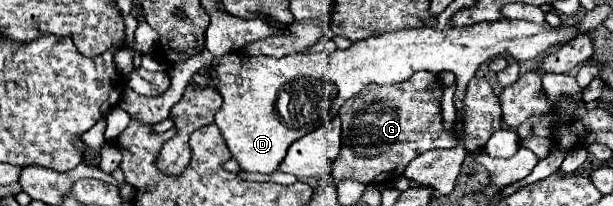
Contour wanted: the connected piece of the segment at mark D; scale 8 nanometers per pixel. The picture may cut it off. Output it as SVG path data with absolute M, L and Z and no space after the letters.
M499 19L491 23L451 27L443 31L429 27L393 31L357 41L345 51L335 49L333 53L295 53L281 59L265 55L249 57L243 53L227 53L213 65L219 77L217 91L223 97L223 105L215 113L215 123L223 139L227 141L233 159L245 171L273 173L281 165L293 141L325 125L331 115L337 117L341 105L369 83L395 85L407 81L417 71L453 71L457 84L453 98L456 108L455 127L459 137L463 137L461 109L465 87L475 77L481 63L505 53L515 61L535 59L547 53L551 47L561 47L573 41L573 37L577 35L581 35L579 25L551 27L549 23L535 25L529 21Z

